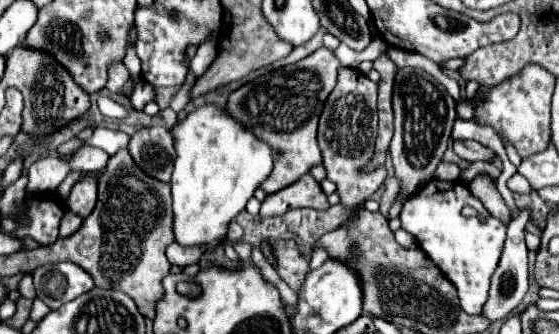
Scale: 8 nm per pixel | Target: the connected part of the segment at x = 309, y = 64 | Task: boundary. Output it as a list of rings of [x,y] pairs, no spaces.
[[[321,47],[317,49],[315,53],[311,53],[309,57],[293,63],[293,65],[287,65],[283,69],[277,69],[273,73],[267,73],[267,75],[261,75],[257,77],[255,81],[239,87],[237,91],[233,91],[229,95],[229,103],[227,103],[227,111],[241,123],[245,125],[247,129],[251,129],[259,139],[267,141],[269,145],[273,145],[275,149],[279,149],[279,157],[275,159],[275,169],[271,173],[271,177],[261,185],[261,189],[271,195],[271,193],[277,193],[281,189],[285,189],[287,185],[295,183],[301,175],[305,175],[311,167],[319,165],[323,161],[321,153],[319,153],[319,145],[317,145],[317,123],[319,123],[319,107],[323,111],[323,105],[329,97],[329,93],[335,89],[337,85],[337,75],[339,75],[339,59],[335,57],[333,51],[329,51],[327,47]]]

